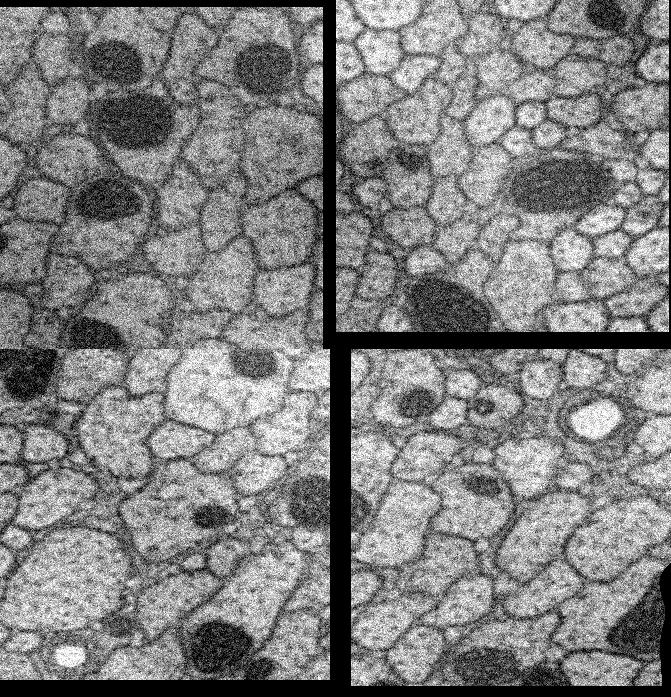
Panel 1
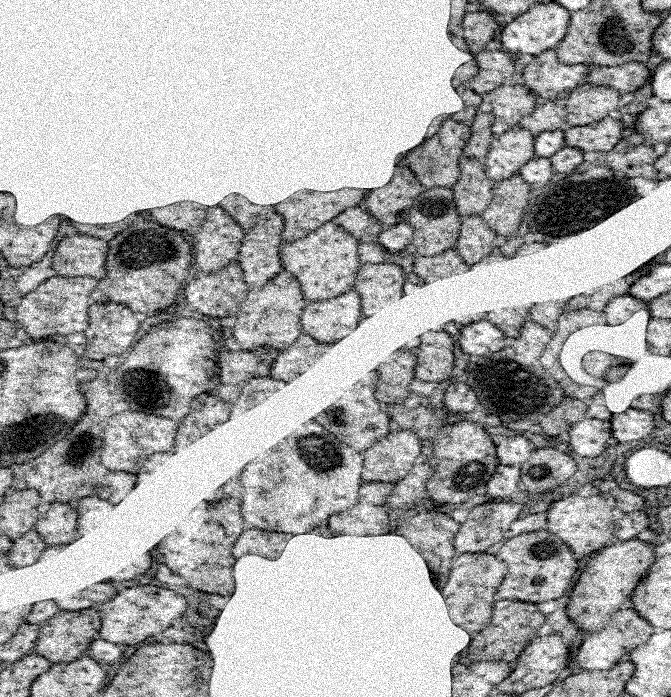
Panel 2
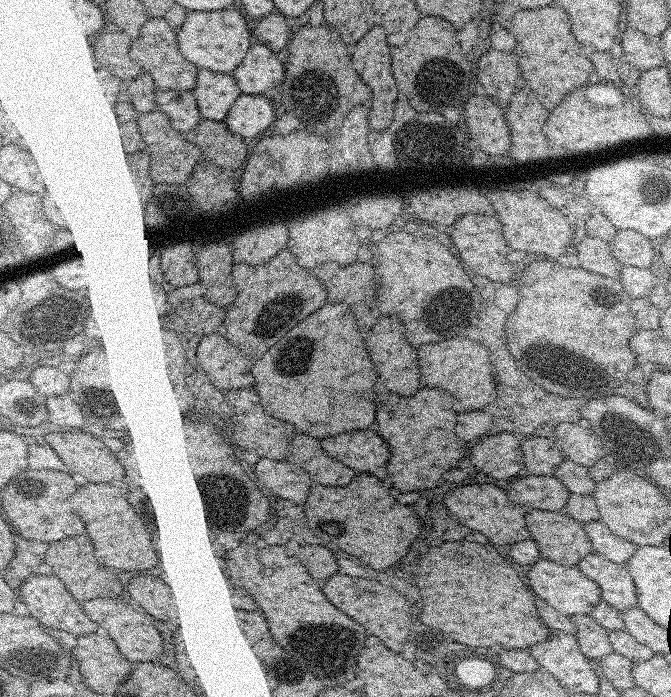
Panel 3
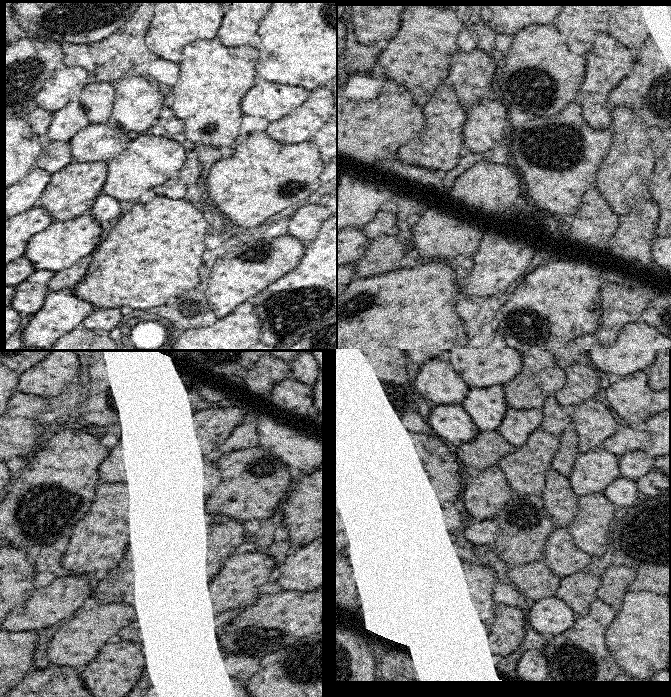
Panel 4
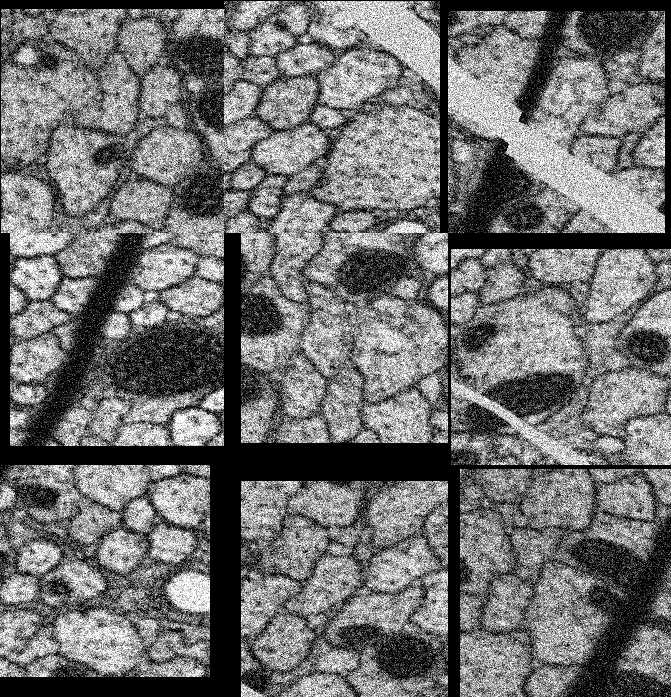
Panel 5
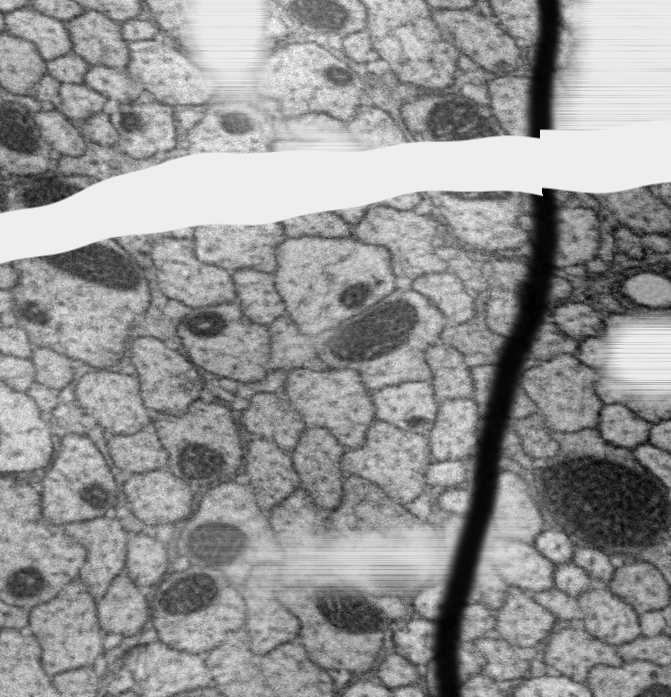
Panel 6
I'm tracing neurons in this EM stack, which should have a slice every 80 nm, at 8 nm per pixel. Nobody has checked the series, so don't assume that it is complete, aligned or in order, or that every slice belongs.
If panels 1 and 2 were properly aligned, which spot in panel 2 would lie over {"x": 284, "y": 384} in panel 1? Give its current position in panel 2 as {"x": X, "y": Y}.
{"x": 355, "y": 477}

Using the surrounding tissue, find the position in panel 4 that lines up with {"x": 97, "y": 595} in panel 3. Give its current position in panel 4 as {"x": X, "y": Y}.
{"x": 116, "y": 602}

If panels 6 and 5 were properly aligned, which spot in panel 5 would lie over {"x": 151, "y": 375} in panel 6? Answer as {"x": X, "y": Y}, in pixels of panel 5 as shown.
{"x": 607, "y": 281}

